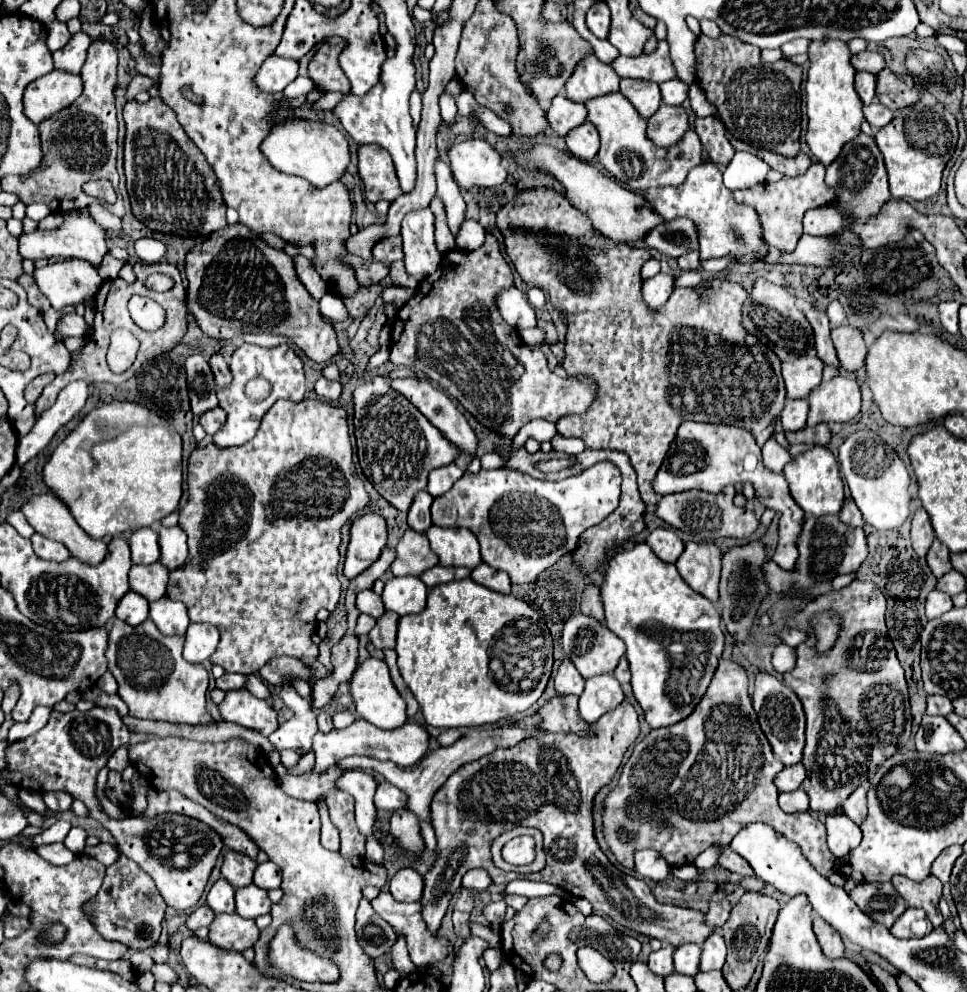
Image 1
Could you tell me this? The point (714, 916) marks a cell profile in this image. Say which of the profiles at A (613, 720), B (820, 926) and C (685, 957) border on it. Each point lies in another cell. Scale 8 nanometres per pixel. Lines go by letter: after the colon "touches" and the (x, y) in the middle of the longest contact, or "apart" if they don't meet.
A: touches (709, 923)
B: apart
C: apart

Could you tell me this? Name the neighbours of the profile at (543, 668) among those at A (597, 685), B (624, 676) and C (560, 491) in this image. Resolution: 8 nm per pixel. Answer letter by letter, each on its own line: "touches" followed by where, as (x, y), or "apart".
A: apart
B: apart
C: touches (499, 569)

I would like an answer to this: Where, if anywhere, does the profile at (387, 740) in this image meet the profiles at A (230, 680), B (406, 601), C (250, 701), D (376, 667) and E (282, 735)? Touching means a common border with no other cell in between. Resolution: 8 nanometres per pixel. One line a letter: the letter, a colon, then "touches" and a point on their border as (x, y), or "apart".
A: apart
B: apart
C: apart
D: touches (379, 727)
E: touches (311, 739)

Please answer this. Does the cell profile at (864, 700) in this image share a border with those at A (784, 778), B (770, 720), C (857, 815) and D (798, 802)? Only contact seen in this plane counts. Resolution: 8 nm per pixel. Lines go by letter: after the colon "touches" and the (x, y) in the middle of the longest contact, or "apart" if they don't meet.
A: touches (805, 773)
B: touches (803, 712)
C: touches (850, 794)
D: touches (807, 796)

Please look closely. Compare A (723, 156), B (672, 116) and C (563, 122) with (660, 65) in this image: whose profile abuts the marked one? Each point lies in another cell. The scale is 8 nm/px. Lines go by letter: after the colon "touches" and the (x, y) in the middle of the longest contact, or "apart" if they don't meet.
A: apart
B: apart
C: apart

